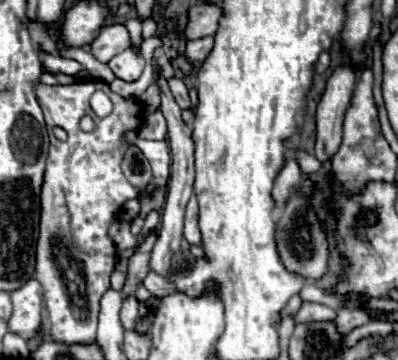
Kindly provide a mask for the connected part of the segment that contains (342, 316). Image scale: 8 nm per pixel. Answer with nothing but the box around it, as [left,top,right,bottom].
[332,308,372,334]

